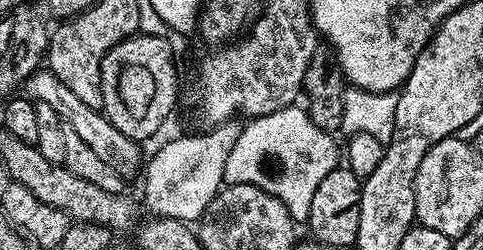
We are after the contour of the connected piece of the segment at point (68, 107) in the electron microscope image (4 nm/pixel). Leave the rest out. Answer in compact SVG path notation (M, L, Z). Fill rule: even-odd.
M48 69L33 70L30 76L24 82L25 98L34 100L35 103L44 103L56 109L56 113L61 117L63 124L68 124L72 129L76 129L76 133L90 143L93 152L97 154L103 161L108 161L121 172L123 176L130 177L130 174L139 167L143 162L142 151L139 140L125 136L120 133L120 129L116 129L116 125L112 125L109 119L99 108L84 105L84 101L80 101L80 97L76 97L76 93L72 93L72 89L68 89L68 85L64 85L64 81L60 81L60 77L56 77Z

